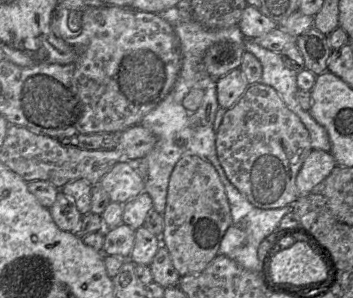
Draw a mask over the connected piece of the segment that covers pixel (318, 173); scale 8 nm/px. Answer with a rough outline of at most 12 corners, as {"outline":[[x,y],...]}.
{"outline":[[312,149],[296,176],[298,197],[336,165],[330,152]]}

